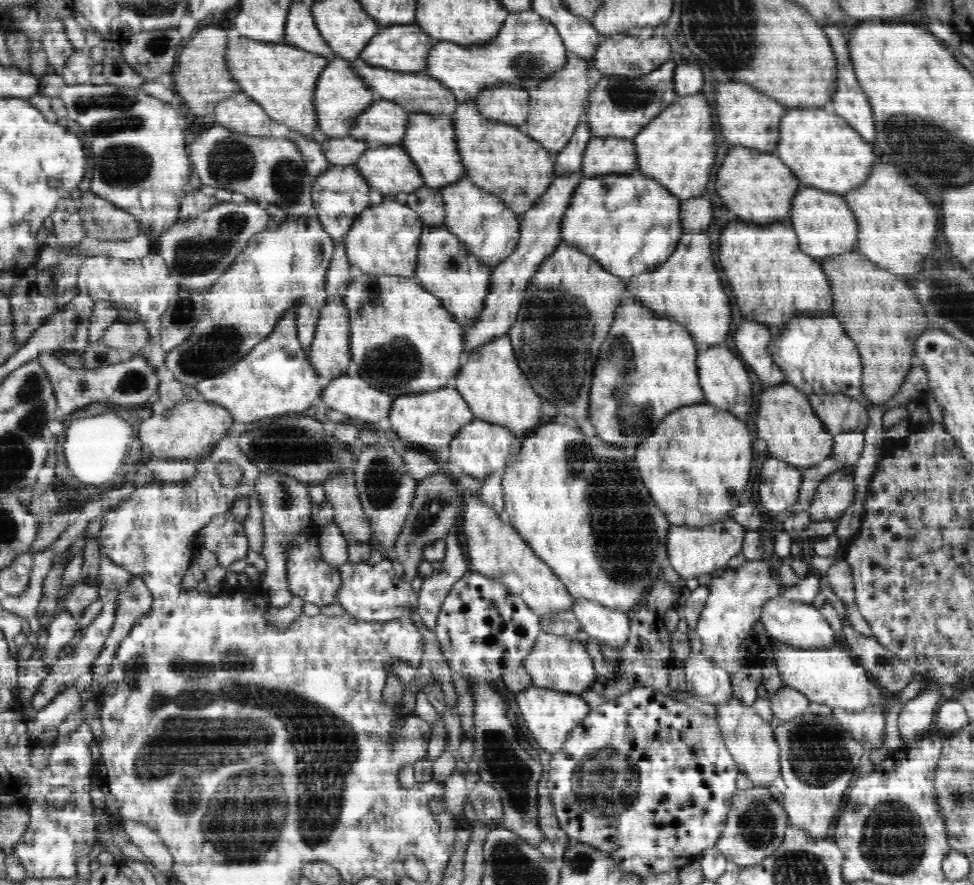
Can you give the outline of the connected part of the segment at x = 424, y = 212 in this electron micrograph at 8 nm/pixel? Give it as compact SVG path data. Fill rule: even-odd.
M424 185L414 192L409 192L405 203L418 213L425 225L442 226L446 209L439 189Z

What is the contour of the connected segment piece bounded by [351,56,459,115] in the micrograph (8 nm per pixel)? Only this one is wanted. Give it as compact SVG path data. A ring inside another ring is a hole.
M362 57L351 60L352 66L358 70L363 80L371 87L375 96L384 100L393 100L403 105L411 114L452 115L459 106L457 98L446 84L436 80L425 68L422 72L391 71L387 68L373 67L362 60Z

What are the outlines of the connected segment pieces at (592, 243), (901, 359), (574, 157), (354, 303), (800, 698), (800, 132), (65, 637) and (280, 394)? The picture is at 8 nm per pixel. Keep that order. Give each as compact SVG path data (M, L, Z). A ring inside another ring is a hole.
M638 169L630 173L583 177L563 216L561 242L566 241L567 244L574 245L581 252L598 261L613 276L626 281L644 272L655 270L675 252L680 237L684 234L683 225L680 224L682 203L680 197L668 191L659 180L644 175Z
M852 251L844 255L831 256L829 259L822 260L823 268L828 268L826 272L828 276L828 284L832 284L832 294L834 302L834 316L844 324L844 331L848 333L856 343L859 349L860 358L863 365L863 394L866 396L864 404L884 405L900 388L904 378L910 373L915 366L915 342L922 335L922 330L928 329L928 318L924 314L924 306L918 304L916 294L912 292L910 286L906 286L904 280L900 280L898 276L892 276L886 270L878 270L876 266L872 266L872 262L862 254ZM872 276L876 280L880 280L882 276L882 286L862 286L864 280L872 280Z
M585 112L568 144L555 154L555 176L559 177L561 174L572 173L581 168L583 156L591 138Z
M368 275L351 279L345 292L351 327L351 357L358 365L359 376L393 397L408 393L438 390L451 385L459 375L460 356L467 344L466 328L443 308L439 297L428 291L414 278L390 275Z
M783 686L772 697L769 697L770 707L774 717L774 725L780 726L788 720L802 714L806 714L810 706L810 699L806 698L802 692Z
M794 108L782 118L779 142L774 152L806 186L816 186L823 191L846 195L862 187L882 159L874 156L874 148L865 141L844 117L825 108Z
M62 612L52 621L47 628L47 643L42 659L46 661L48 668L57 660L60 650L70 644L76 630L80 628L79 621L74 619L69 612Z
M297 306L287 310L274 330L227 372L196 384L195 388L203 394L204 400L231 409L236 427L279 414L311 412L312 402L321 396L323 389L318 385L319 374L307 356L307 350L300 348L297 311Z

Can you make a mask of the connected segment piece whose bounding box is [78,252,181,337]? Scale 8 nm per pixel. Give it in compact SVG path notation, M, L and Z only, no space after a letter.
M151 253L142 260L124 261L112 256L94 255L86 257L80 266L78 290L90 292L90 296L118 303L120 310L133 310L140 314L148 332L156 337L160 330L160 316L167 312L172 297L181 287L170 276L164 260L158 253Z

